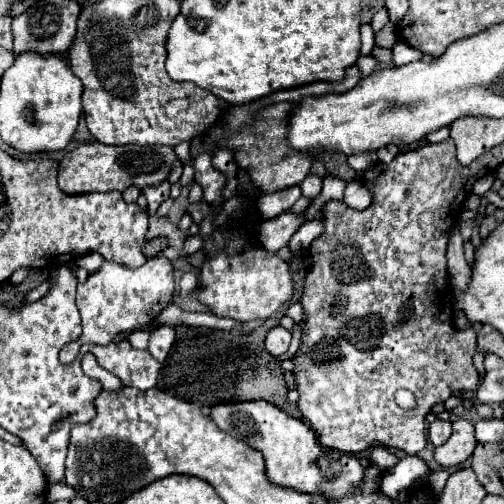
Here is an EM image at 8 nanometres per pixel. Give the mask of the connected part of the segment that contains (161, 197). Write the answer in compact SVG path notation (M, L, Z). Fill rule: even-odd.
M164 182L156 188L144 188L144 196L148 200L148 214L156 214L158 206L170 198L170 182Z

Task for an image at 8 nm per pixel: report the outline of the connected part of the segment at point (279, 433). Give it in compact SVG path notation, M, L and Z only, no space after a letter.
M236 402L212 408L212 420L224 432L236 436L236 440L246 442L248 446L260 450L266 460L266 476L272 484L282 488L292 488L304 494L324 494L326 500L338 502L348 496L364 478L364 466L356 456L338 452L338 460L330 460L330 464L318 464L322 456L328 456L322 444L318 444L316 434L302 420L296 420L284 414L280 408L268 402Z

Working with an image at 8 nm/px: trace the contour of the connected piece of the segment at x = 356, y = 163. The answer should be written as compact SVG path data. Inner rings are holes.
M377 151L362 152L362 154L352 154L348 156L348 164L358 172L358 170L366 170L378 162Z

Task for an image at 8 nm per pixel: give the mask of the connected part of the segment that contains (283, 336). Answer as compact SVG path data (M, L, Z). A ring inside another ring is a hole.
M278 326L278 328L268 332L268 336L266 336L266 350L272 356L284 356L288 352L290 342L292 342L292 334L288 330L284 330L282 326Z

